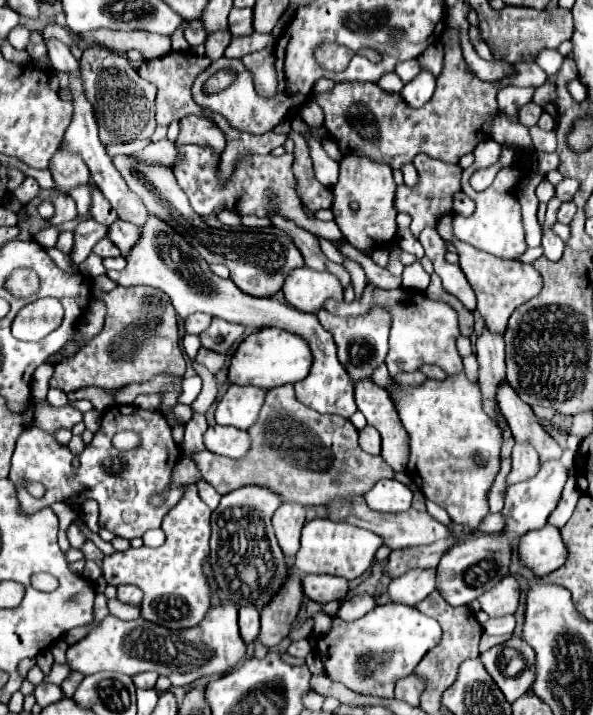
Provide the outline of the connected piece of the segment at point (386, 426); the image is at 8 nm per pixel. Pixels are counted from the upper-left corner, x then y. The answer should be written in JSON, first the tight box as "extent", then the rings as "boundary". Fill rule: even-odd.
{"extent":[355,380,409,472],"boundary":[[[361,380],[361,384],[355,386],[355,402],[365,414],[367,424],[375,426],[383,438],[381,458],[395,472],[405,472],[409,460],[409,440],[387,390],[379,388],[373,380]]]}

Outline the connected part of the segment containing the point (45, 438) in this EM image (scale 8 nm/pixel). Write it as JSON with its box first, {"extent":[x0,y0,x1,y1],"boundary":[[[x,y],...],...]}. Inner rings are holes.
{"extent":[9,406,185,540],"boundary":[[[113,406],[103,414],[101,428],[99,432],[95,432],[91,444],[85,446],[85,450],[81,452],[79,456],[81,464],[77,468],[71,464],[69,448],[59,446],[59,442],[53,436],[37,428],[29,428],[27,432],[23,432],[13,452],[9,480],[17,488],[17,498],[23,514],[39,512],[41,508],[51,506],[55,502],[81,506],[81,502],[93,498],[99,502],[99,524],[111,530],[115,536],[133,540],[143,536],[151,528],[161,528],[163,516],[181,500],[185,486],[173,486],[171,482],[173,468],[179,456],[181,456],[181,448],[175,444],[171,436],[171,428],[159,410],[151,412],[137,406]],[[123,428],[133,428],[135,432],[141,434],[143,442],[137,450],[119,452],[113,448],[111,438]],[[23,478],[43,482],[47,490],[45,496],[39,500],[33,498],[25,488],[21,488]],[[153,492],[165,494],[167,498],[165,506],[153,508],[149,504],[149,496]]]}

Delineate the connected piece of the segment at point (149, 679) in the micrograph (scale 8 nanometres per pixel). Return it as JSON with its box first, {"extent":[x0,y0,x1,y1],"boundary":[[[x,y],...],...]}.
{"extent":[133,672,157,688],"boundary":[[[143,672],[133,676],[133,682],[137,688],[155,688],[157,682],[157,672]]]}

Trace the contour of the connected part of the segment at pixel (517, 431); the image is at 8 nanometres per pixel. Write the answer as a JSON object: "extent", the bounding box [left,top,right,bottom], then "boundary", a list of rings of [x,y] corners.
{"extent":[497,380,563,464],"boundary":[[[507,380],[497,390],[497,402],[501,406],[505,420],[509,422],[515,442],[531,442],[535,446],[535,450],[539,452],[541,464],[549,458],[561,456],[563,450],[557,444],[557,440],[541,424],[537,424],[537,418],[535,418],[531,406],[525,404],[517,396],[517,392],[513,392],[513,388],[507,384]]]}

